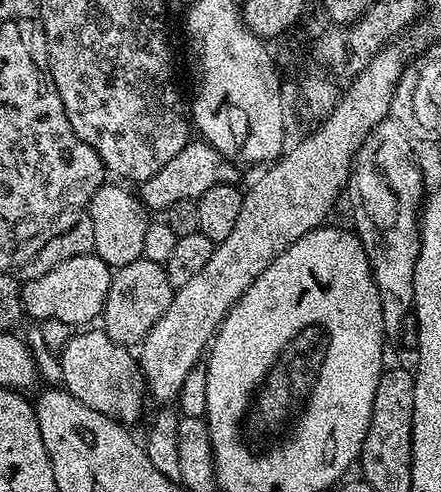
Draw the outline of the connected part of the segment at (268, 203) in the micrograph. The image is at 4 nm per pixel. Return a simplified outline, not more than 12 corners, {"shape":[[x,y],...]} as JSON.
{"shape":[[397,40],[244,190],[230,236],[138,346],[172,404],[246,288],[325,225],[392,113]]}

